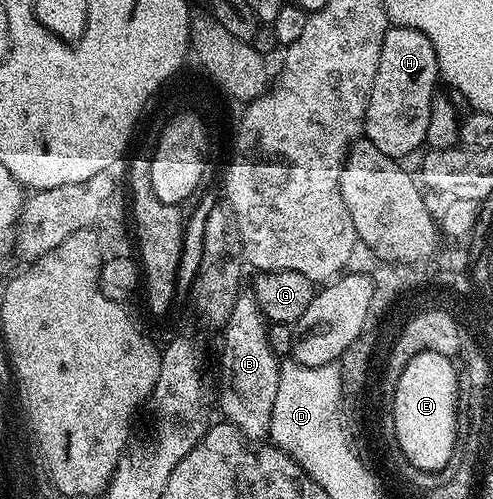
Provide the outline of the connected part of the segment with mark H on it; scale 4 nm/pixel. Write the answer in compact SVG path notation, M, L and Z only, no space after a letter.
M399 25L390 27L380 47L379 67L368 99L365 140L380 147L384 155L395 159L406 159L402 157L409 153L417 154L426 145L429 115L437 85L440 85L440 74L432 39L415 29Z

